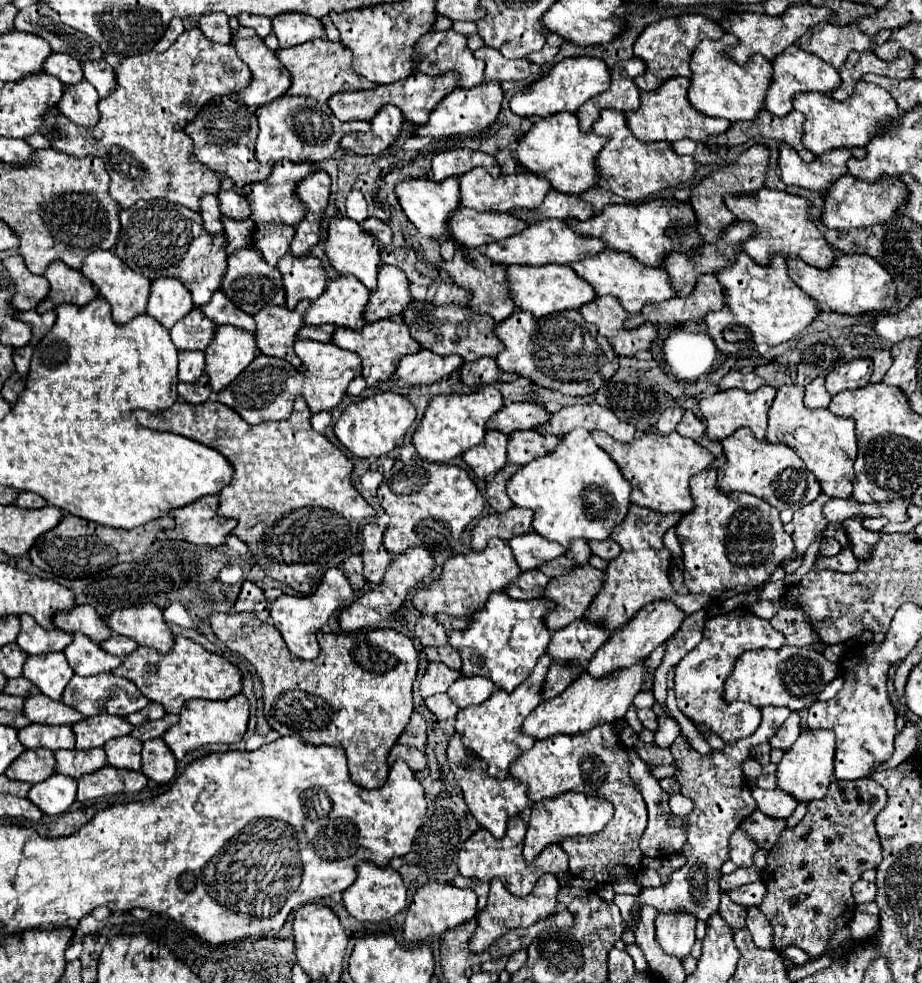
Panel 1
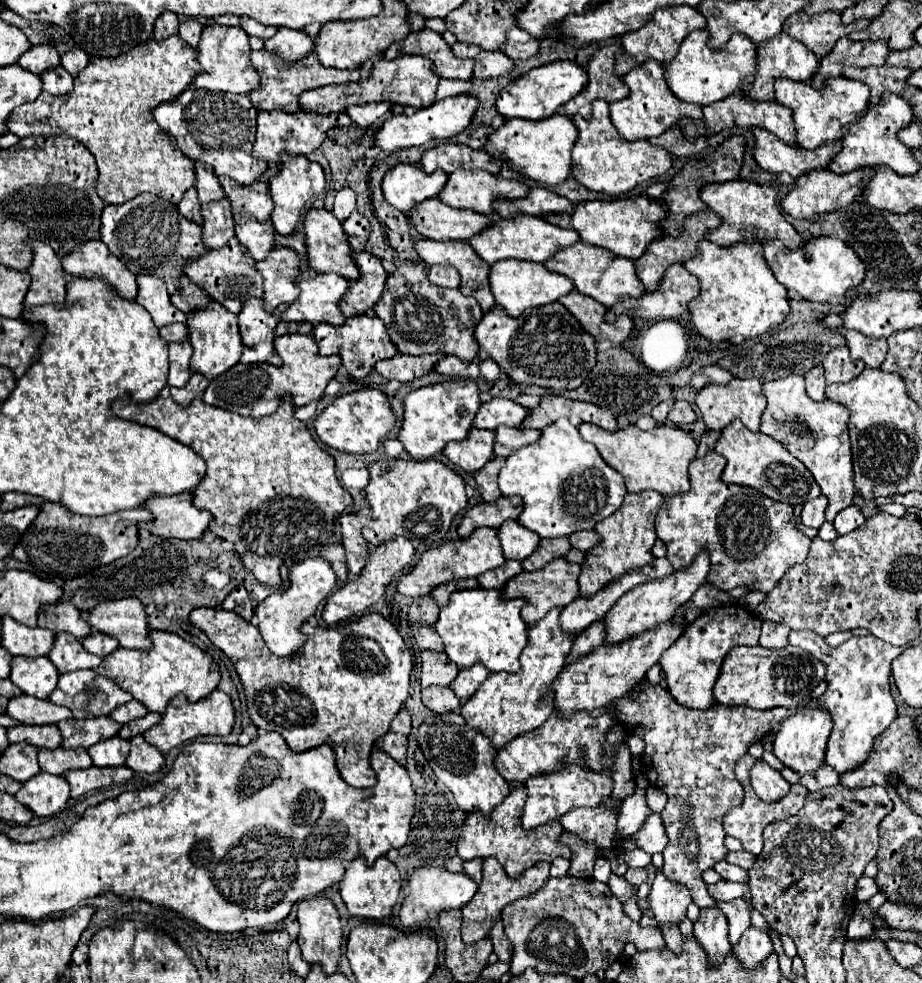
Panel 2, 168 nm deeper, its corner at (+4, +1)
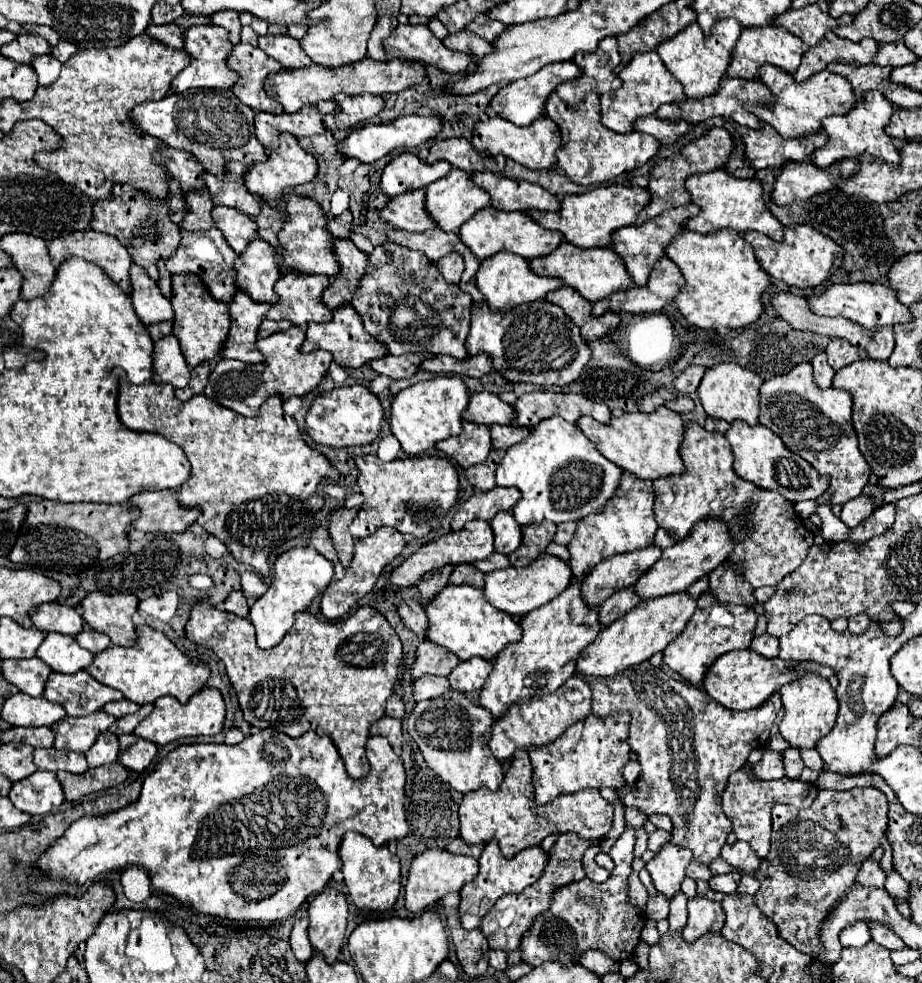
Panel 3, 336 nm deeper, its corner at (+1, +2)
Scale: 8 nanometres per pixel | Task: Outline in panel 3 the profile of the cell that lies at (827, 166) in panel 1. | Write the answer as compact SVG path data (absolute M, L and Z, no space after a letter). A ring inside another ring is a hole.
M764 123L760 131L742 125L736 125L736 131L746 143L746 157L754 169L782 169L790 161L802 163L828 141L824 133L810 135L810 139L784 139L774 127Z

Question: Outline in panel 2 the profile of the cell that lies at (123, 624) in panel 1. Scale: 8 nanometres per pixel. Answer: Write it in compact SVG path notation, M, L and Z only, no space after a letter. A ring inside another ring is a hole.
M135 596L121 600L107 600L89 610L87 622L93 630L113 636L121 648L149 650L149 626L145 608Z

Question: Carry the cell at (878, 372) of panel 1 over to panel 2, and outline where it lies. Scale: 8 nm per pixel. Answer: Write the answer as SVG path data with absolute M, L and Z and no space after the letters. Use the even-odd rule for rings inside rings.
M821 314L819 324L823 324L823 326L827 326L827 328L845 336L847 346L851 348L853 360L861 358L865 362L865 366L869 366L869 368L879 368L883 364L883 360L887 356L887 340L885 338L883 340L873 340L873 338L863 336L861 332L855 332L855 330L847 330L847 328L841 328L841 326L833 328L825 322L825 318L827 318L827 314Z

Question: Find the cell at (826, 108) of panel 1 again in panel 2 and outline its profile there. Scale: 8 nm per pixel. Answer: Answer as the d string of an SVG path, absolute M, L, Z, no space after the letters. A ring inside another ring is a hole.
M837 76L835 80L827 80L821 90L815 90L807 82L793 82L793 80L775 80L775 100L793 112L797 144L805 150L813 150L823 142L841 140L855 120L859 120L865 110L869 108L869 90L863 82L847 80Z

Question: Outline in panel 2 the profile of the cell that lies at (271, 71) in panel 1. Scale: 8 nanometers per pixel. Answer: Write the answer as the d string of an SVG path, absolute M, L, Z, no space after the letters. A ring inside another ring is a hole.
M207 24L203 26L203 36L197 44L197 60L203 68L201 74L195 76L193 86L203 90L215 92L235 92L235 94L249 94L259 86L259 74L249 62L249 38L243 28L235 26L221 26L221 24Z

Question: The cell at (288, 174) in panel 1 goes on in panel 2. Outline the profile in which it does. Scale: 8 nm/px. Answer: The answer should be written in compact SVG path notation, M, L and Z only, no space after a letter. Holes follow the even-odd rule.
M269 168L249 186L237 184L229 176L221 176L219 184L225 192L225 198L231 202L231 208L235 214L241 214L245 210L251 216L255 216L257 220L269 220L269 216L273 212L273 200L267 190L267 184L269 184L269 178L275 174L277 174L277 168Z

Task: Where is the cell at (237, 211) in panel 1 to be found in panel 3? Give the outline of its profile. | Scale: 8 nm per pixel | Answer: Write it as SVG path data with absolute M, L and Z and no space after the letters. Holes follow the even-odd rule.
M168 147L162 157L156 157L156 161L162 161L168 167L172 177L180 181L180 187L184 191L200 191L202 187L206 187L202 179L204 167L194 159L194 155Z

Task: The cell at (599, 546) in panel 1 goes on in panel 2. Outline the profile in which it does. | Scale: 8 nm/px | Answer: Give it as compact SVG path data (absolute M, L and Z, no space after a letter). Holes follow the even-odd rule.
M577 530L577 532L573 532L571 536L569 536L569 542L573 544L573 548L579 548L579 550L591 550L595 544L599 544L599 540L597 540L599 536L593 532L593 530Z

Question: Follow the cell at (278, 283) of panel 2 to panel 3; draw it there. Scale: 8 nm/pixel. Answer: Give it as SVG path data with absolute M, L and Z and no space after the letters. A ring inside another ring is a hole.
M262 239L252 241L234 267L238 271L238 287L256 303L278 303L274 283L282 277L282 271L278 267L278 251L270 243Z

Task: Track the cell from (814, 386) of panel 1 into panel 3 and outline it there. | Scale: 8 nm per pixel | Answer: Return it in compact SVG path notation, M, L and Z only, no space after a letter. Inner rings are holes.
M818 353L812 359L812 367L814 367L814 383L820 389L828 389L832 385L832 377L834 377L834 369L828 365L826 361L826 353Z

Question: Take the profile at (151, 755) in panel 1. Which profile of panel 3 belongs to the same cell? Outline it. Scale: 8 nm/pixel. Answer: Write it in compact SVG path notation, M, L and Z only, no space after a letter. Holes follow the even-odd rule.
M120 735L120 757L118 761L132 771L146 771L154 757L158 753L158 747L150 741L138 739L136 735Z

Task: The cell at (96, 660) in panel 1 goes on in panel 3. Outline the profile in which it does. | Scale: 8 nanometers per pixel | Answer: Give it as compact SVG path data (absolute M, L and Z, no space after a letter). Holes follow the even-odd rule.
M46 633L46 639L38 647L36 655L58 673L78 673L94 659L94 655L82 649L74 637L60 633Z

